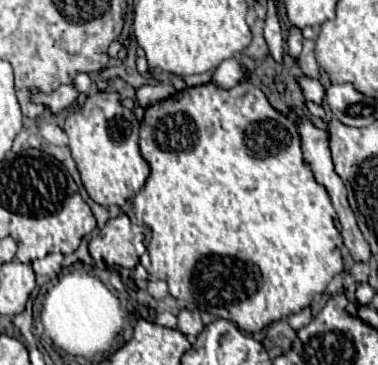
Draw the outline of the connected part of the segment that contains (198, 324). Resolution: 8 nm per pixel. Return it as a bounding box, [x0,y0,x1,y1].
[177,308,205,338]

